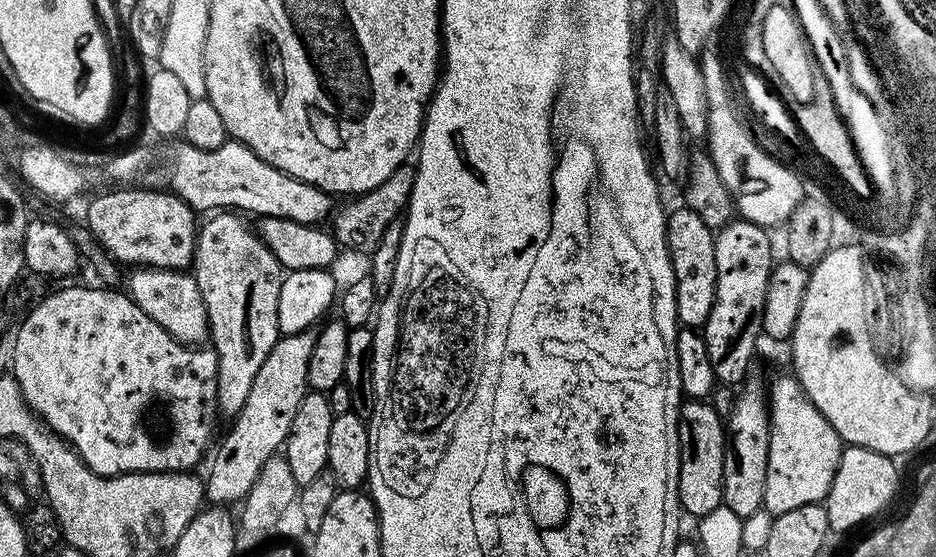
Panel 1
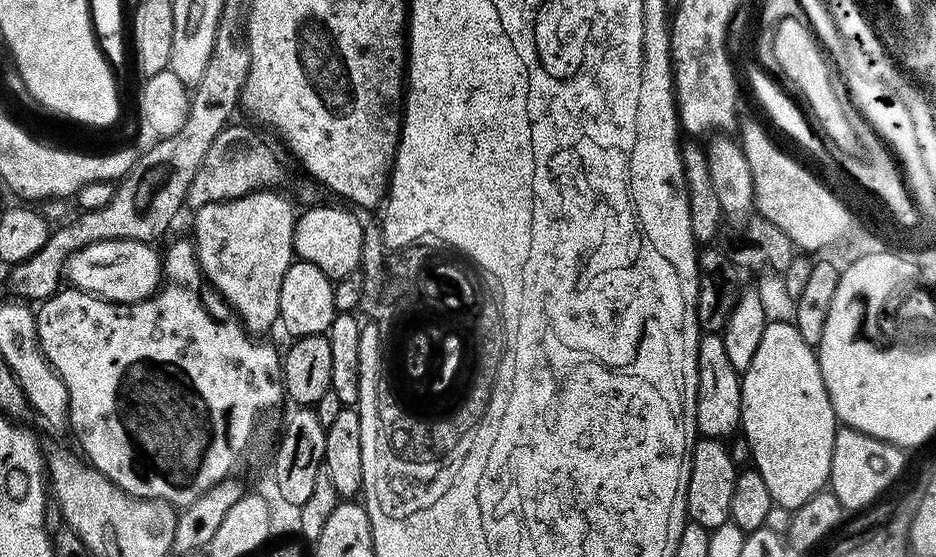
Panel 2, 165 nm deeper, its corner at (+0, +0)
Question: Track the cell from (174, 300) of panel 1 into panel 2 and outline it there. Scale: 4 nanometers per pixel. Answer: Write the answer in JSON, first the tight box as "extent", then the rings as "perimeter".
{"extent":[65,239,163,304],"perimeter":[[[110,239],[106,242],[91,243],[90,246],[83,247],[82,250],[74,253],[68,260],[68,265],[65,268],[67,281],[73,287],[80,288],[84,292],[91,292],[103,300],[112,300],[123,304],[134,304],[146,300],[153,293],[159,291],[163,281],[163,261],[159,251],[156,252],[154,249],[152,244],[138,242],[134,239]]]}

